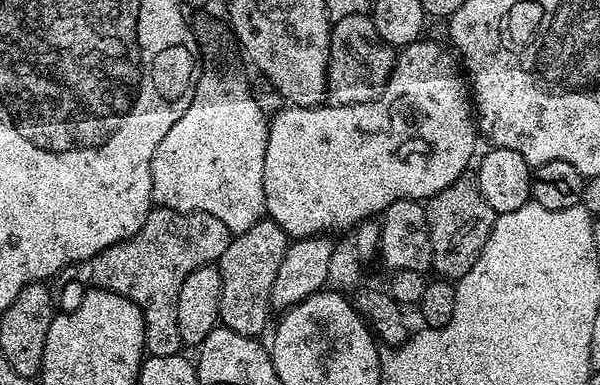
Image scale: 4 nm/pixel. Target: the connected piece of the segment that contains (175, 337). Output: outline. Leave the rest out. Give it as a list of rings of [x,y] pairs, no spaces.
[[[155,207],[145,219],[141,231],[137,231],[137,235],[133,235],[127,241],[117,243],[89,259],[79,261],[76,265],[67,266],[65,277],[83,285],[82,287],[108,289],[117,295],[125,295],[130,301],[137,303],[137,307],[141,307],[145,319],[146,352],[153,357],[173,355],[184,348],[181,331],[177,331],[177,295],[181,292],[181,283],[185,283],[189,271],[193,271],[199,265],[218,262],[219,257],[225,255],[225,247],[229,247],[232,236],[229,227],[225,227],[225,223],[221,223],[221,219],[213,219],[213,215],[178,213],[172,209]]]

